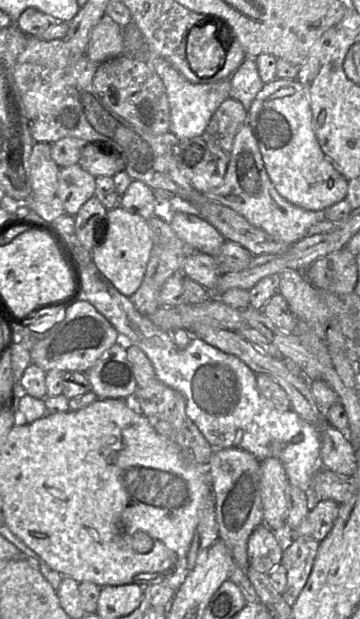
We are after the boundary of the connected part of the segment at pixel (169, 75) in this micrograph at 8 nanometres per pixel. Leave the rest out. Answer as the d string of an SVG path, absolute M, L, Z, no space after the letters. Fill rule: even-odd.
M147 43L145 57L142 61L158 74L166 88L170 106L170 132L179 140L201 137L216 109L230 97L230 78L212 83L192 83L167 61L150 52Z

